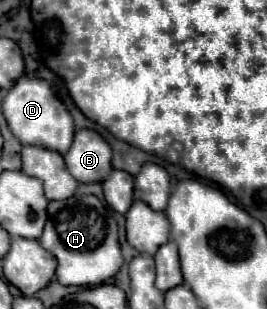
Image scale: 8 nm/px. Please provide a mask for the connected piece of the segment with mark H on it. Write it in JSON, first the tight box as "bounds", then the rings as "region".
{"bounds":[39,193,123,285],"region":[[[75,193],[63,201],[49,203],[49,221],[39,243],[57,259],[57,281],[61,285],[101,285],[123,265],[119,227],[109,209],[95,195]]]}

